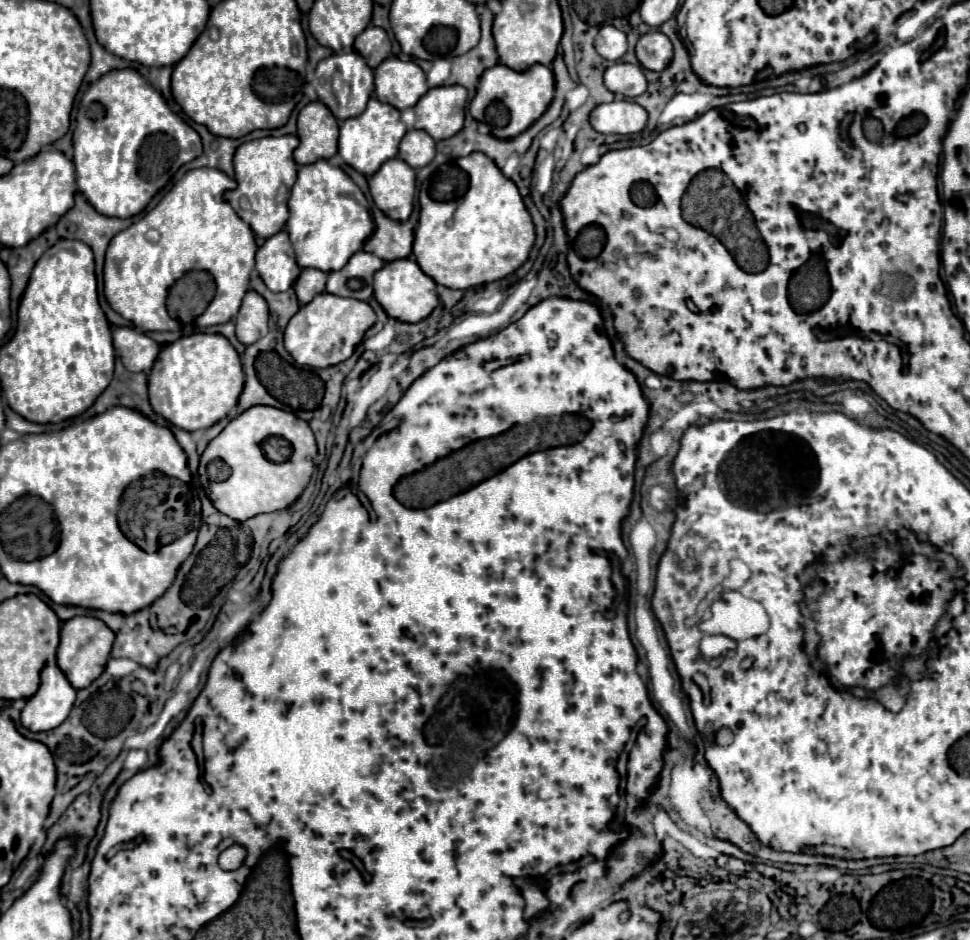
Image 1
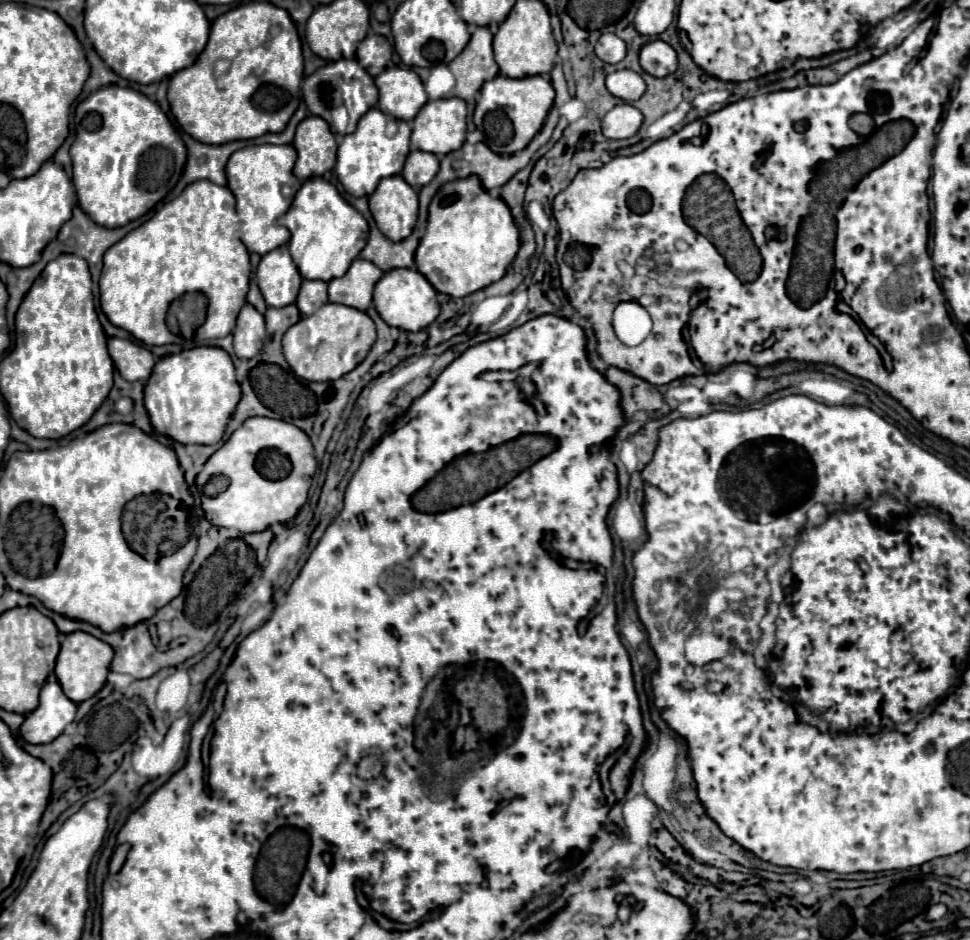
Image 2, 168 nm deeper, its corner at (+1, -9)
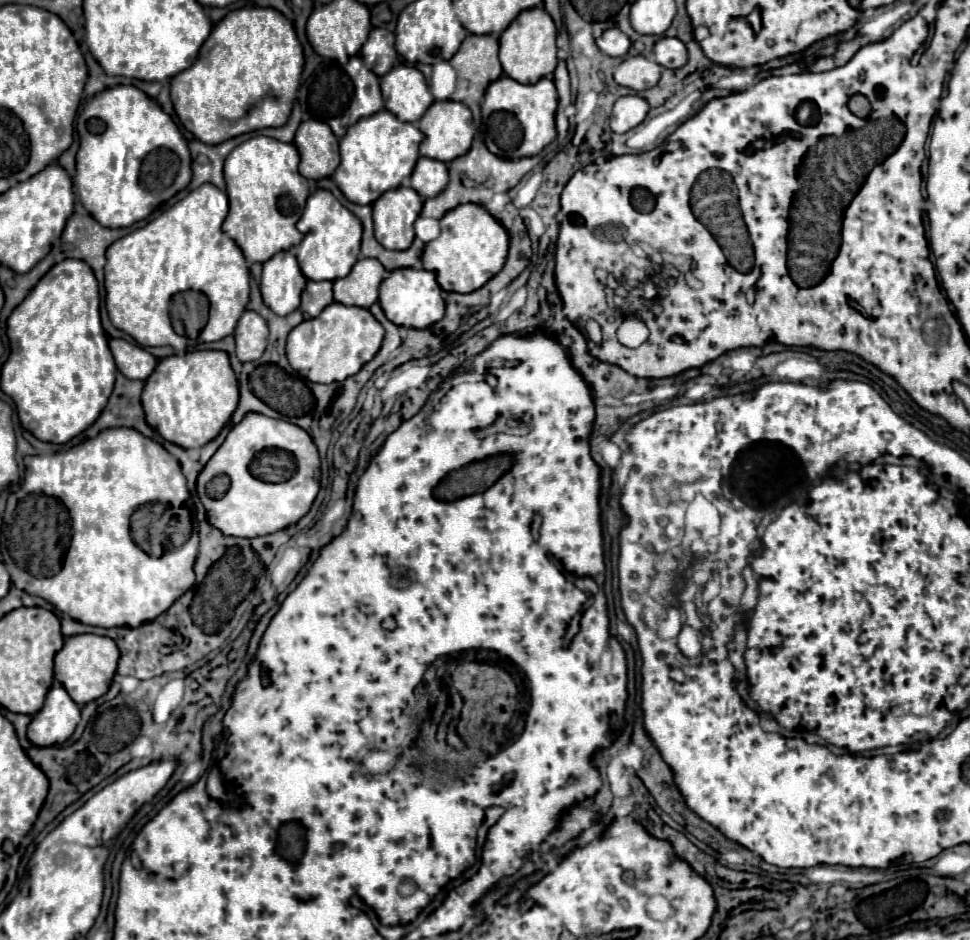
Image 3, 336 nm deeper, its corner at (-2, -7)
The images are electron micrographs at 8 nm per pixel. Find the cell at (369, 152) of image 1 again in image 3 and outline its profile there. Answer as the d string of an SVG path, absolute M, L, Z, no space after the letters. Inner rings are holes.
M388 110L360 118L348 128L340 140L340 166L334 172L334 182L342 194L354 204L372 204L386 190L400 186L414 170L422 132L412 122L398 122Z

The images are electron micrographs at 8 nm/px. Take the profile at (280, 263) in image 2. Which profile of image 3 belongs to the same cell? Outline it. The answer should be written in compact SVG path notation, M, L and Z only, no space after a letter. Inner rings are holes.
M290 250L274 254L262 272L262 298L270 310L278 316L286 316L300 306L300 294L306 286L306 278L300 272L298 260Z

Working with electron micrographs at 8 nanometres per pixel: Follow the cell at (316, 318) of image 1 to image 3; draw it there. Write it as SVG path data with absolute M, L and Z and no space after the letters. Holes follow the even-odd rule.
M332 302L326 306L320 316L304 320L288 334L286 352L290 348L290 366L306 380L330 384L342 382L348 376L356 374L374 354L380 350L384 340L384 328L366 308L344 306Z

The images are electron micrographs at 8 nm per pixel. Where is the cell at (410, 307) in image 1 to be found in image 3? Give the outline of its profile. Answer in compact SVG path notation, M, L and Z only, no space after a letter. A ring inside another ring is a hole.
M398 268L390 272L390 276L380 286L380 306L394 322L396 326L406 328L428 328L436 324L444 316L444 300L442 300L442 288L438 286L434 274L428 270L416 270L416 268Z

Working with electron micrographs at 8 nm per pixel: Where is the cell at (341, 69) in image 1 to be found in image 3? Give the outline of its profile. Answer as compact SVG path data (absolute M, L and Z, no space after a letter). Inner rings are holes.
M360 52L356 56L352 56L346 64L328 60L322 66L318 66L314 70L314 74L300 88L298 100L300 100L302 108L314 120L326 122L338 138L342 138L346 134L346 128L352 126L354 122L358 122L360 118L376 114L378 110L384 108L378 76L364 66Z

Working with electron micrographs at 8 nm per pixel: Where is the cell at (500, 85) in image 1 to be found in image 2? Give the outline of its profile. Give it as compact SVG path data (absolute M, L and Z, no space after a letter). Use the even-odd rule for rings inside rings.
M499 74L487 84L483 84L475 106L473 122L483 132L485 136L483 142L495 154L507 156L523 150L533 140L533 136L541 130L553 106L553 98L555 98L555 90L547 76L529 76L529 78L515 80Z

